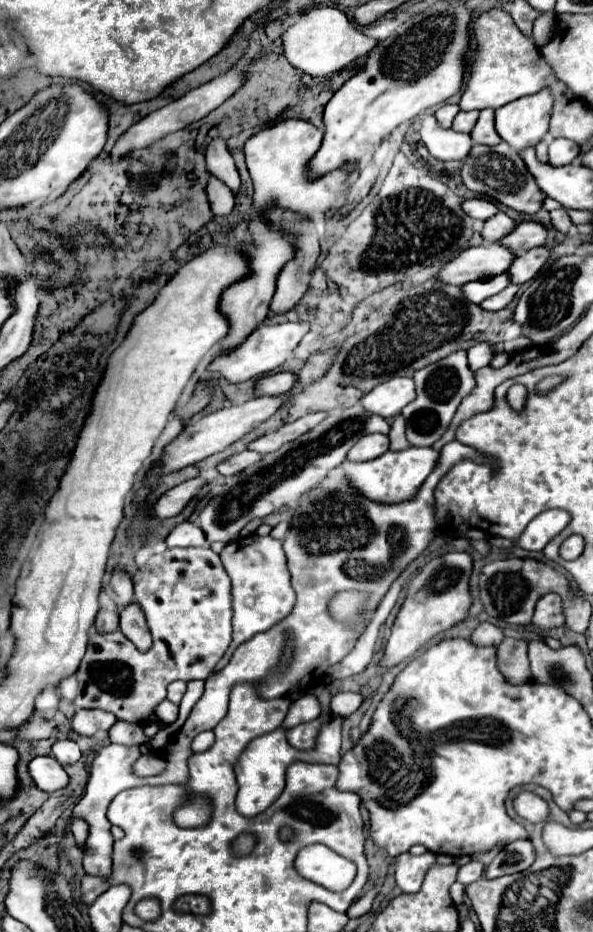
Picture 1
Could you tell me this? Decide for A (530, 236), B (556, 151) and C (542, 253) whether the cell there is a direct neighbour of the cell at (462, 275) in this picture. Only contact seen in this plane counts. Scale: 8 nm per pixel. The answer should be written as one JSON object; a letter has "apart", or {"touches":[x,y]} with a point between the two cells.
{"A":{"touches":[509,247]},"B":"apart","C":{"touches":[511,264]}}

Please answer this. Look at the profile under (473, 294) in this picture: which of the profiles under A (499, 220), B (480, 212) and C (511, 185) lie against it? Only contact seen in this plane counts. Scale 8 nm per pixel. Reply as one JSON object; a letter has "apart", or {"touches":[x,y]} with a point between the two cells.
{"A":"apart","B":"apart","C":"apart"}

